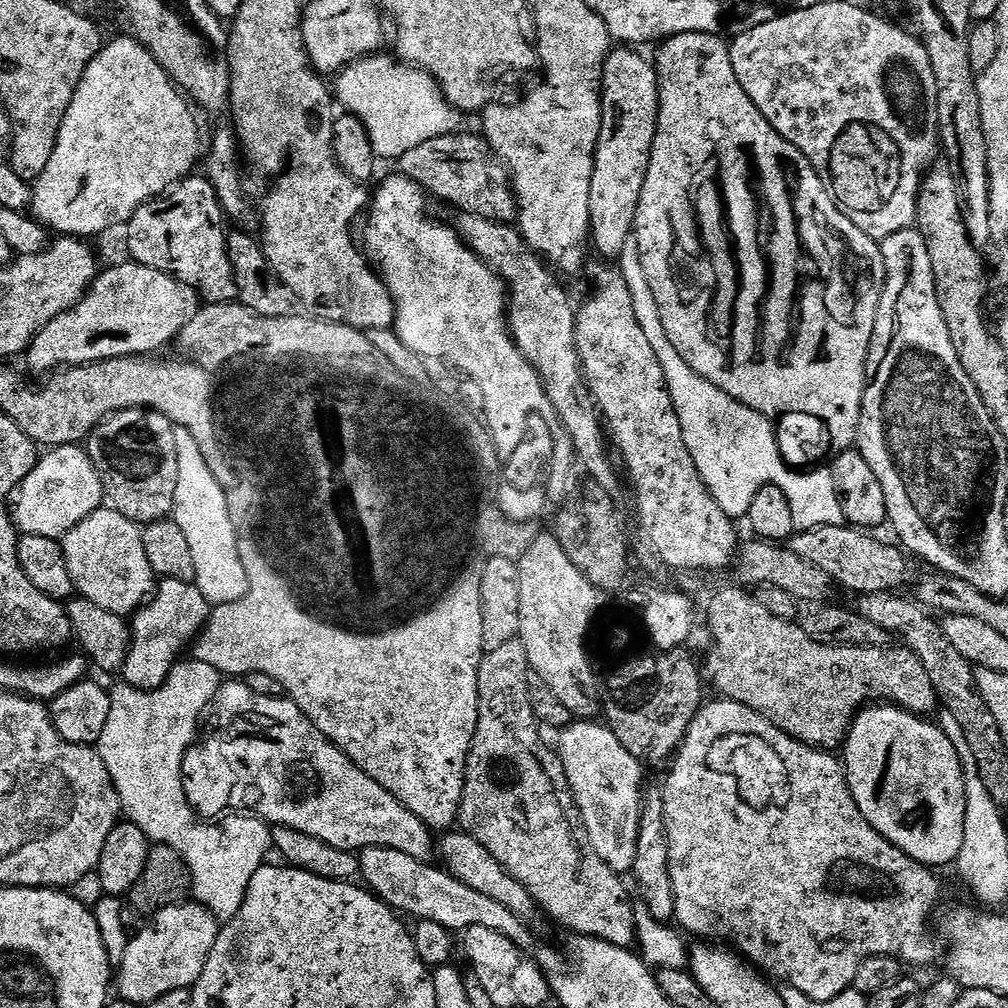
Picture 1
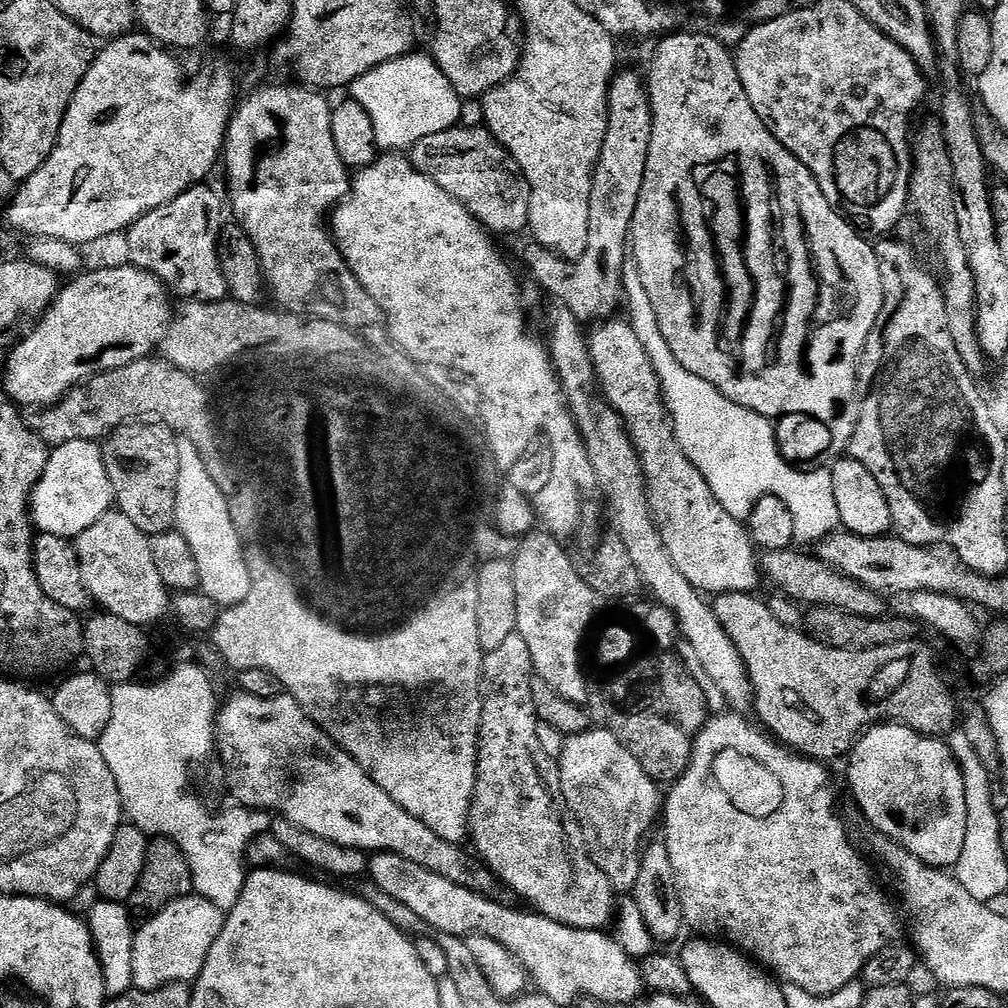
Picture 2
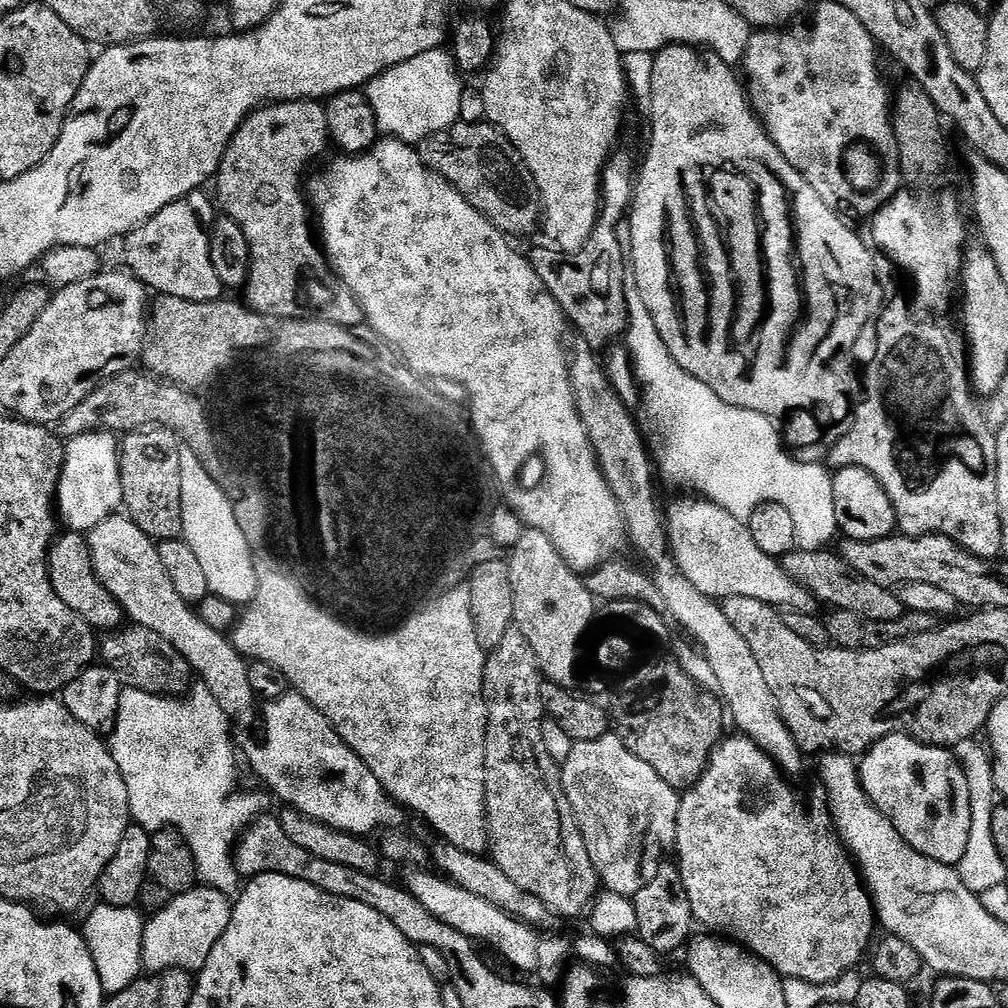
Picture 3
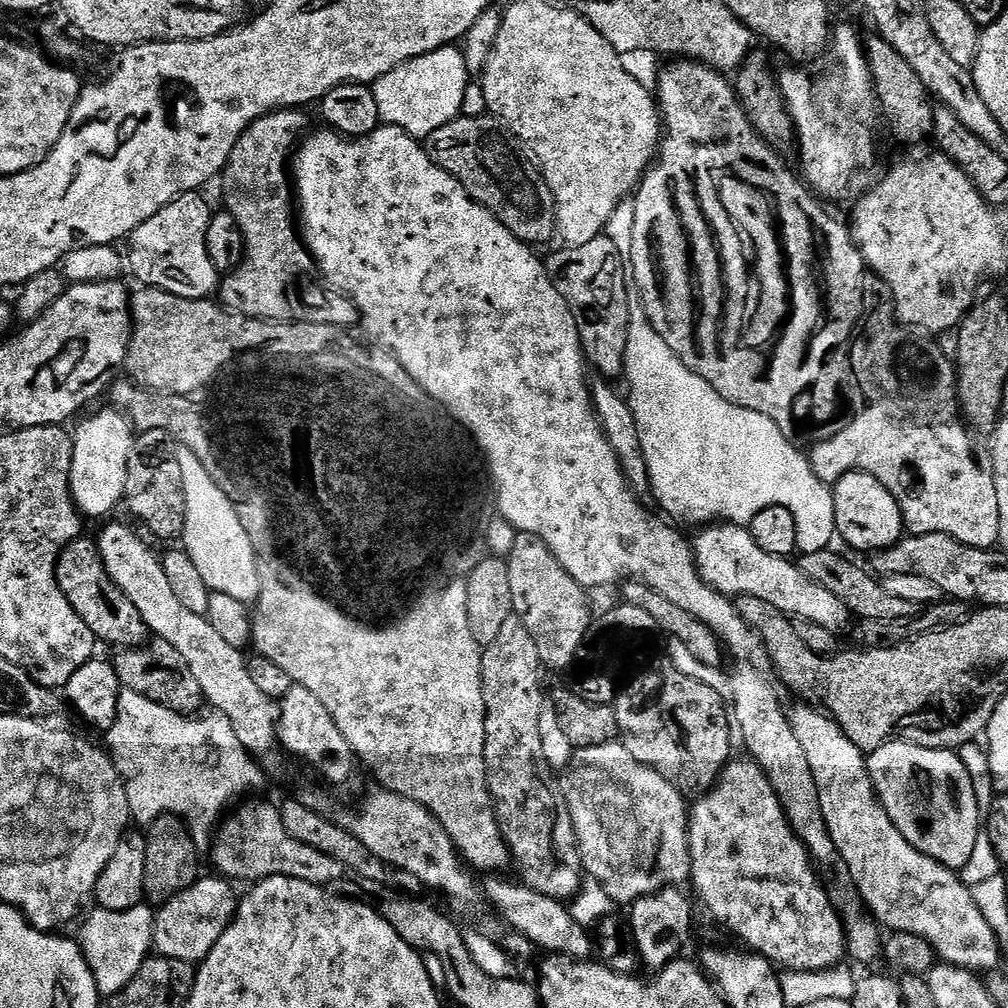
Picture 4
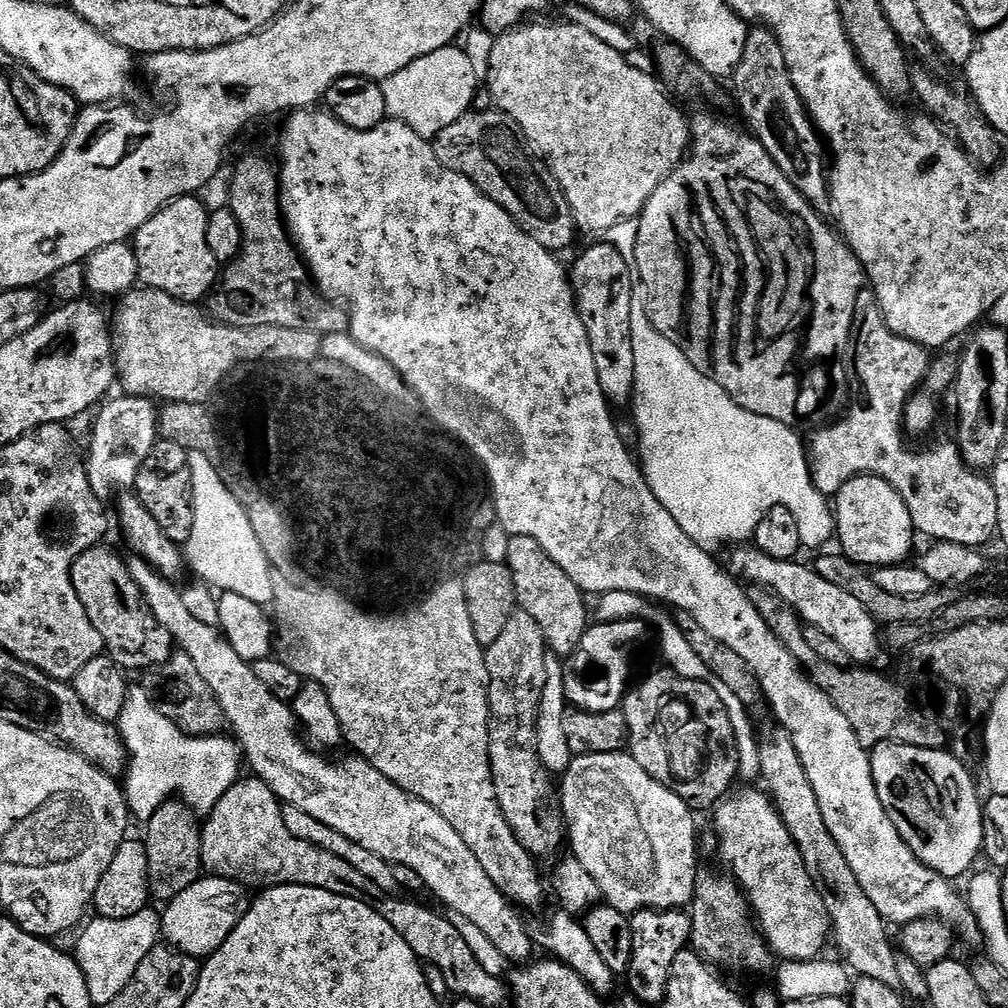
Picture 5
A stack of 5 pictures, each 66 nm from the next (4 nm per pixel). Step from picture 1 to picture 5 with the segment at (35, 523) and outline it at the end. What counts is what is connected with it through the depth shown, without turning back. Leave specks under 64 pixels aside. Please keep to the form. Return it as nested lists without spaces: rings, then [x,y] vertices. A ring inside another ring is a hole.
[[[127,394],[121,397],[121,400],[109,399],[97,411],[99,414],[90,442],[90,454],[86,458],[91,489],[103,500],[109,499],[112,485],[122,488],[135,485],[138,470],[158,444],[158,412],[155,407],[152,409],[153,401]]]

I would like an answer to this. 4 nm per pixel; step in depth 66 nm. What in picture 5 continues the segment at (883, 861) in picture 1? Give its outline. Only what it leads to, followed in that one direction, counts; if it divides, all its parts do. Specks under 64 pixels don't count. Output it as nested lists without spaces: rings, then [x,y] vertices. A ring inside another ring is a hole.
[[[763,791],[739,792],[720,801],[715,809],[716,832],[720,835],[720,856],[732,867],[734,875],[740,879],[739,887],[754,913],[755,923],[762,933],[768,948],[781,961],[815,960],[821,955],[824,943],[830,940],[830,921],[824,909],[818,890],[813,888],[812,879],[798,854],[798,846],[790,838],[782,818],[776,813],[776,805]]]

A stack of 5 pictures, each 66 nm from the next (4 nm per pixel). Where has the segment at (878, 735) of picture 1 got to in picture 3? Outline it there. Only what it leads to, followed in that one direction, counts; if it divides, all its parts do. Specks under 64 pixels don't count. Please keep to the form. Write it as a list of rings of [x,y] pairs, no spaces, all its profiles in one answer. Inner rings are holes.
[[[897,734],[872,745],[858,767],[864,793],[904,841],[938,862],[959,864],[970,839],[970,793],[966,776],[949,749],[919,744],[913,736]]]

